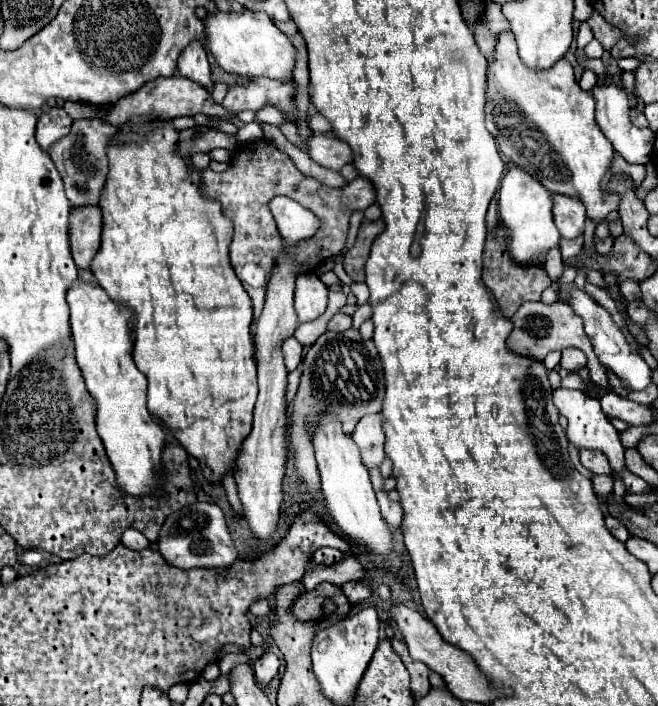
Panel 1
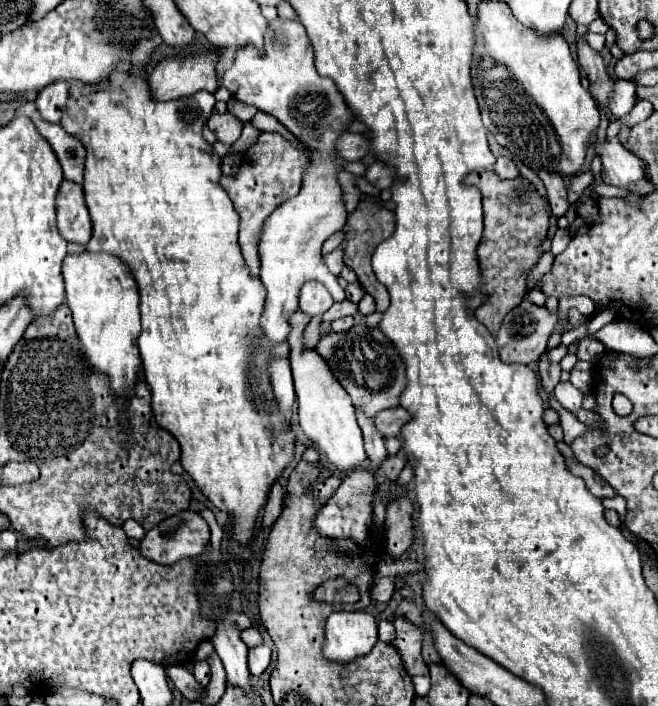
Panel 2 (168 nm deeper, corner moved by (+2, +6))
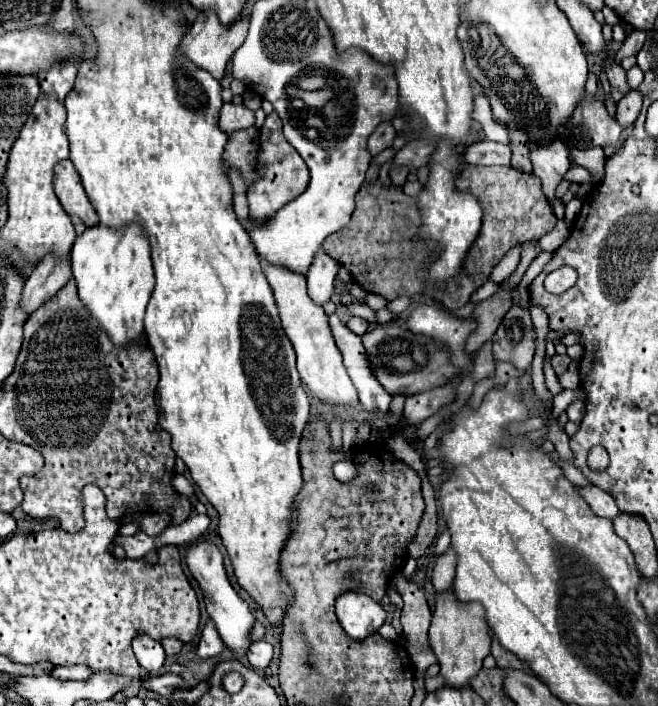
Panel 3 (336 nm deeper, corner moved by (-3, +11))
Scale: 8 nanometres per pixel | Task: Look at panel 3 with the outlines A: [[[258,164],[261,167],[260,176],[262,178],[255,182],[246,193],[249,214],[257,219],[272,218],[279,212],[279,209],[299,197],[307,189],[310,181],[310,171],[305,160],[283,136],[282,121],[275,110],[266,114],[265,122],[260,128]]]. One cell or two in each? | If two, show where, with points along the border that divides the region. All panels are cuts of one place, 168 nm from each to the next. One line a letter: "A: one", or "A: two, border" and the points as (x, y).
A: one

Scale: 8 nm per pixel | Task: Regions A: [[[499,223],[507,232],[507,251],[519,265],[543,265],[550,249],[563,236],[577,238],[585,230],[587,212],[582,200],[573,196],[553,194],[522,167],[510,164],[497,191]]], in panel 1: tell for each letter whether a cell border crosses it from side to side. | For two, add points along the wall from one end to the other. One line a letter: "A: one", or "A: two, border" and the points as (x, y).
A: two, border (551, 193), (553, 223), (562, 235)

